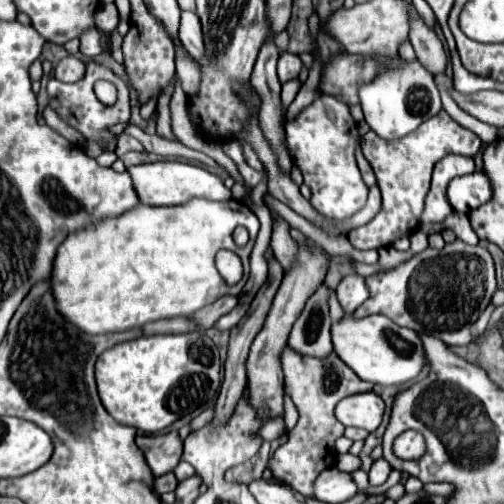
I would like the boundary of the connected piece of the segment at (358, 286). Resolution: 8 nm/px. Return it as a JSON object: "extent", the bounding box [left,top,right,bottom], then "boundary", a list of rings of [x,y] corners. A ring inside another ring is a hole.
{"extent":[336,274,368,314],"boundary":[[[350,274],[342,278],[342,282],[336,288],[338,302],[346,314],[352,314],[366,298],[368,298],[368,288],[364,284],[364,278],[358,274]]]}

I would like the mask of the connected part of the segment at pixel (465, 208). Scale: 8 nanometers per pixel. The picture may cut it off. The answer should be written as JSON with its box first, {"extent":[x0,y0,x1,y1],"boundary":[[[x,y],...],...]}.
{"extent":[446,172,492,214],"boundary":[[[472,172],[466,176],[454,178],[446,188],[446,198],[450,206],[456,212],[464,212],[464,214],[482,206],[486,200],[490,200],[490,196],[492,196],[490,180],[482,172]]]}

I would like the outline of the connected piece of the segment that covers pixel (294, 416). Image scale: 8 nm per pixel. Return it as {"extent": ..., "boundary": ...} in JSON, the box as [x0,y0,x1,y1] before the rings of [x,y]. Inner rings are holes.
{"extent":[284,394,299,431],"boundary":[[[287,394],[284,395],[284,411],[284,421],[286,424],[286,430],[290,431],[296,425],[299,418],[299,414],[294,403]]]}

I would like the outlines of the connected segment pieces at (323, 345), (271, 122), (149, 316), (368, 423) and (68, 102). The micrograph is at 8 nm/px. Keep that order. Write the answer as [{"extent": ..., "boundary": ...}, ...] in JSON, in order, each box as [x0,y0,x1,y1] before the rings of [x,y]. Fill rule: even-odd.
[{"extent":[288,286,332,358],"boundary":[[[320,286],[308,300],[304,312],[296,320],[288,346],[304,356],[326,358],[332,354],[330,314],[328,314],[328,286]]]},{"extent":[250,40,292,172],"boundary":[[[266,40],[260,48],[260,54],[258,54],[258,60],[254,64],[254,72],[252,72],[252,78],[250,78],[250,84],[252,88],[258,92],[260,96],[260,110],[258,110],[258,126],[264,134],[264,138],[268,140],[270,148],[278,154],[278,166],[282,168],[282,172],[288,172],[292,170],[292,158],[286,150],[286,144],[284,144],[284,106],[282,106],[282,100],[280,100],[280,80],[276,76],[276,62],[278,62],[278,56],[280,56],[280,50],[278,46],[270,40]]]},{"extent":[50,198,260,334],"boundary":[[[192,198],[186,204],[166,206],[166,208],[136,204],[132,210],[120,214],[118,218],[110,218],[70,234],[58,246],[52,280],[50,280],[56,308],[62,316],[66,316],[70,324],[74,324],[78,330],[86,334],[122,332],[162,318],[192,316],[192,312],[198,312],[206,304],[218,300],[218,296],[240,294],[250,274],[248,258],[254,248],[258,230],[260,230],[260,222],[256,214],[248,210],[244,202],[238,200],[214,202],[204,198]],[[236,226],[244,226],[250,232],[250,242],[244,248],[236,246],[232,240],[232,232]],[[222,248],[236,252],[242,260],[244,276],[236,286],[228,286],[214,266],[214,256]]]},{"extent":[334,392,384,432],"boundary":[[[358,392],[342,398],[336,404],[334,414],[344,426],[356,426],[374,432],[382,422],[384,402],[374,392]]]},{"extent":[48,62,131,152],"boundary":[[[90,62],[90,64],[86,66],[86,76],[84,76],[80,82],[76,82],[76,84],[62,84],[62,82],[58,82],[58,80],[52,78],[52,80],[48,82],[48,94],[50,94],[50,106],[60,114],[60,118],[64,118],[64,120],[66,120],[72,128],[76,128],[78,132],[82,132],[88,140],[102,138],[102,140],[110,142],[110,144],[108,144],[108,150],[110,150],[110,152],[114,150],[114,142],[112,142],[112,140],[114,140],[114,134],[108,132],[108,126],[118,124],[118,122],[129,122],[131,106],[130,100],[128,100],[128,84],[126,84],[124,80],[120,80],[118,76],[114,76],[114,72],[112,72],[110,68],[104,68],[104,66],[100,66],[100,64]],[[98,80],[108,80],[108,82],[112,82],[112,84],[116,86],[116,90],[118,90],[118,100],[116,100],[116,104],[106,106],[106,104],[102,104],[102,102],[96,98],[96,94],[94,94],[94,84],[96,84]]]}]

